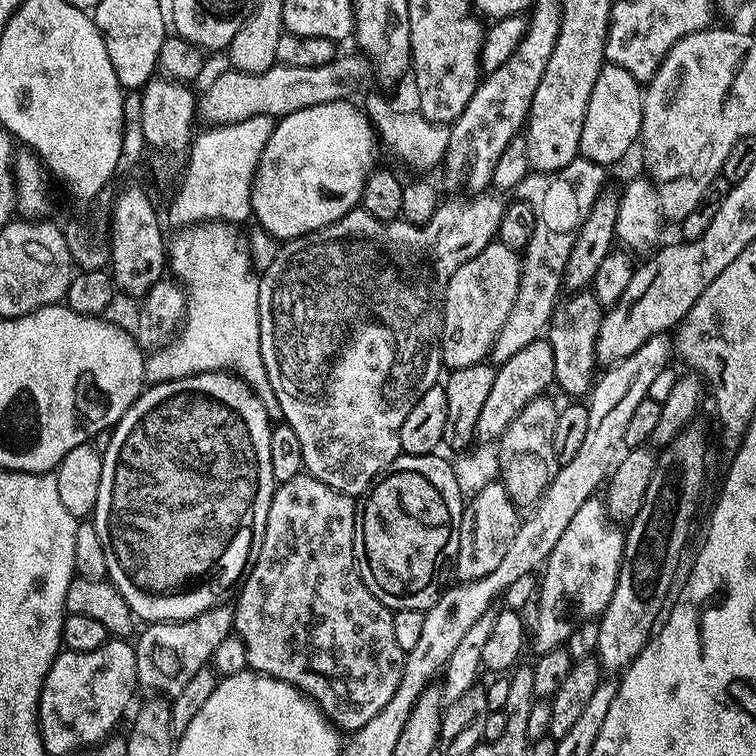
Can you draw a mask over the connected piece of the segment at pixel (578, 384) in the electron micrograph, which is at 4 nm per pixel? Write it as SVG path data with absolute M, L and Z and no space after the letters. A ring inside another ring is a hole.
M576 290L565 295L552 312L546 338L554 350L554 384L568 398L587 397L597 379L596 343L604 313L605 309L601 308L598 298L590 290Z

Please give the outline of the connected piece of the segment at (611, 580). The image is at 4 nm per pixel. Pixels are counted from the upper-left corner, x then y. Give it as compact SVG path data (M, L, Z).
M603 499L582 502L570 526L558 538L558 546L554 546L538 580L538 599L534 604L536 625L530 628L530 648L537 657L564 646L581 623L596 620L604 613L618 582L624 534L625 529L608 516Z

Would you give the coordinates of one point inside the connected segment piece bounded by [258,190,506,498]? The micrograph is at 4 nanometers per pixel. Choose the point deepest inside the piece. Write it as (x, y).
(350, 316)

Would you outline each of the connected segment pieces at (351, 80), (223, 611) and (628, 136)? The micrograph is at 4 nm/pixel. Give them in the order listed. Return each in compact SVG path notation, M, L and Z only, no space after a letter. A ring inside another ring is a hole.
M363 55L344 56L331 60L326 66L286 66L275 64L265 72L238 72L227 70L216 76L208 84L208 89L198 96L198 116L208 126L240 122L252 115L266 115L273 118L289 116L294 110L306 110L306 106L329 104L335 100L348 100L351 88L356 88L367 76L370 76L370 65Z
M222 603L189 620L152 622L145 628L148 629L141 634L140 641L134 644L138 662L136 683L141 689L149 688L149 693L171 698L182 694L186 682L206 667L222 638L233 635L234 612L227 603Z
M605 62L598 74L598 82L594 82L594 90L590 90L590 102L582 122L580 156L605 166L618 163L631 150L632 144L634 148L639 141L643 117L644 93L641 81L636 80L630 70L622 70L622 66Z

